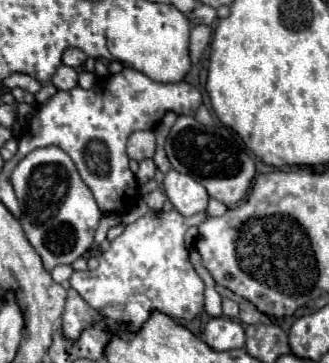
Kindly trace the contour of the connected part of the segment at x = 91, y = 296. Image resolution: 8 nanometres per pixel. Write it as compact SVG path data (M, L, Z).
M149 210L137 222L125 226L111 246L101 252L99 266L95 270L73 272L69 278L81 298L95 308L101 316L137 332L151 316L151 310L159 310L169 318L193 320L203 310L203 280L187 260L183 236L187 228L201 224L207 214L185 218L177 210Z

